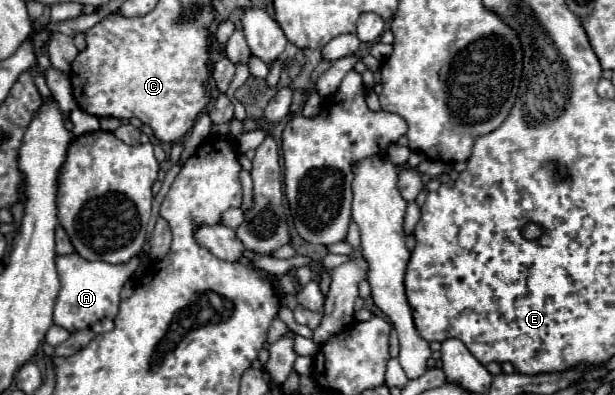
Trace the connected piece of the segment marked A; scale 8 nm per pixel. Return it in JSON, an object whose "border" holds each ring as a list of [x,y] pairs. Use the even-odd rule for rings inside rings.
{"border":[[[79,253],[71,255],[57,255],[57,273],[61,281],[61,291],[55,301],[53,309],[53,323],[67,329],[67,331],[79,331],[87,329],[99,319],[115,319],[119,313],[121,303],[121,289],[129,281],[129,277],[139,267],[139,259],[133,257],[127,263],[105,263],[105,261],[85,261]]]}

